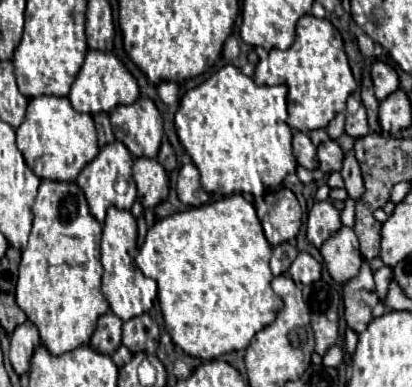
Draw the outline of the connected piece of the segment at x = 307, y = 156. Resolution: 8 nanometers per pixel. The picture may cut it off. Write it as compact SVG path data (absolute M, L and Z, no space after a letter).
M302 132L294 134L294 156L300 166L306 170L316 170L318 168L318 158L316 158L316 146L310 142L310 138Z

